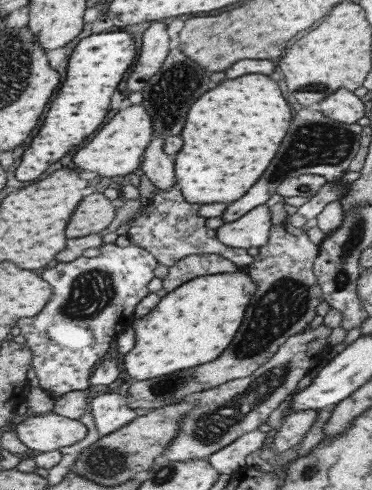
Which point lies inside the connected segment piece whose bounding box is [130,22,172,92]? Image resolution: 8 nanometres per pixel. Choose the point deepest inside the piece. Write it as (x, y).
(157, 46)

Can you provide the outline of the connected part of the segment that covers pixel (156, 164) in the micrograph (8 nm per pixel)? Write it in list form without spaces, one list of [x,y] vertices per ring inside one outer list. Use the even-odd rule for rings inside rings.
[[[156,138],[148,147],[146,159],[141,169],[159,188],[168,190],[178,184],[176,178],[176,156],[164,152],[164,138]]]

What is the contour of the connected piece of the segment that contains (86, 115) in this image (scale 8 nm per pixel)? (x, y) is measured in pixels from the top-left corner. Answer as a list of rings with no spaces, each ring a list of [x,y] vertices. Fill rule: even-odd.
[[[130,32],[92,34],[79,44],[70,60],[64,88],[60,88],[57,100],[52,101],[54,106],[48,111],[43,127],[22,158],[22,166],[18,168],[18,178],[22,182],[40,180],[52,164],[66,158],[74,148],[82,146],[88,136],[102,129],[106,120],[111,119],[112,96],[138,58],[138,44]]]

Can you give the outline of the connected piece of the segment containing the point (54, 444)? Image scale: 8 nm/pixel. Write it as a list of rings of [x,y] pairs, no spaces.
[[[54,412],[26,418],[16,432],[31,449],[48,453],[82,442],[90,428],[80,419]]]

